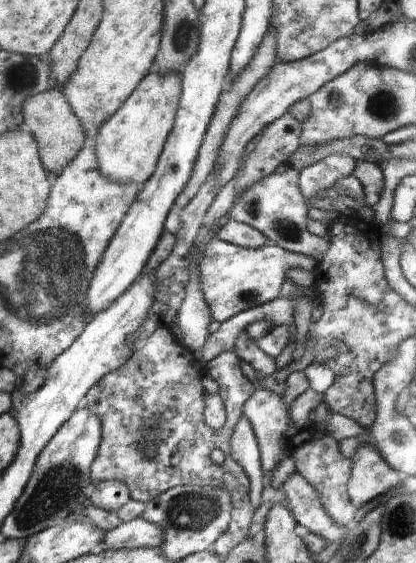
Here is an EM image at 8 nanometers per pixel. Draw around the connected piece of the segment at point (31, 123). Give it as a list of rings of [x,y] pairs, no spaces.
[[[55,88],[30,97],[24,105],[23,126],[33,135],[38,145],[42,145],[42,165],[45,165],[46,171],[53,178],[64,172],[77,159],[76,155],[80,155],[86,143],[81,121],[68,103],[64,95]]]

